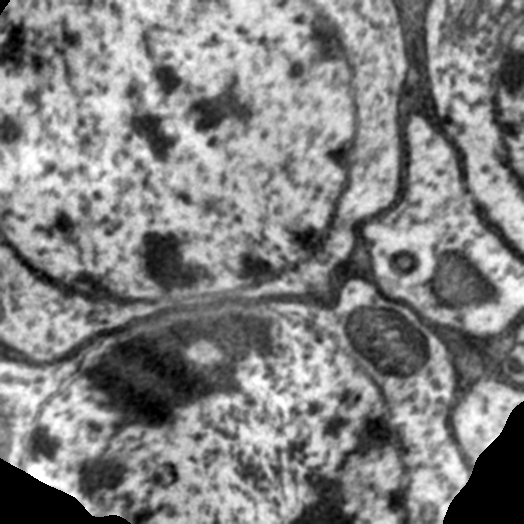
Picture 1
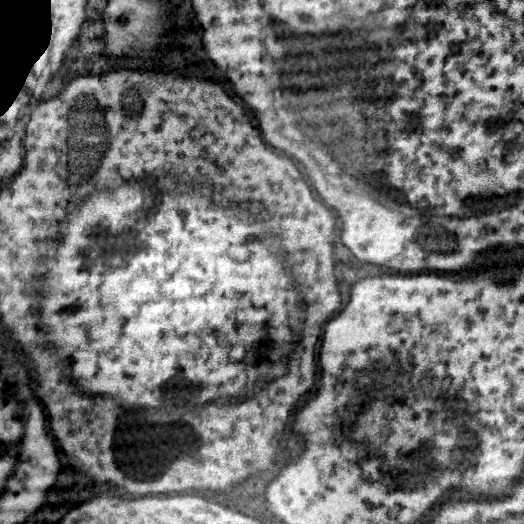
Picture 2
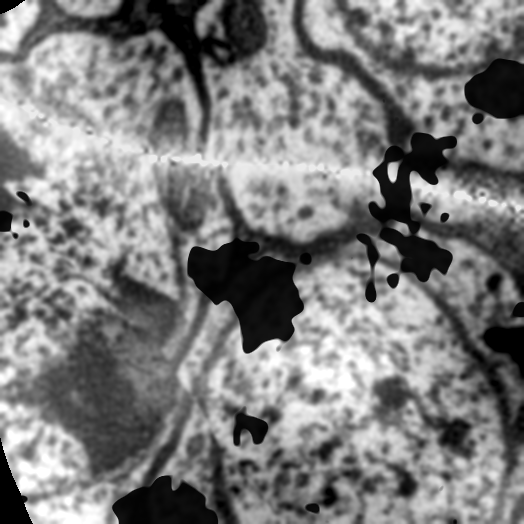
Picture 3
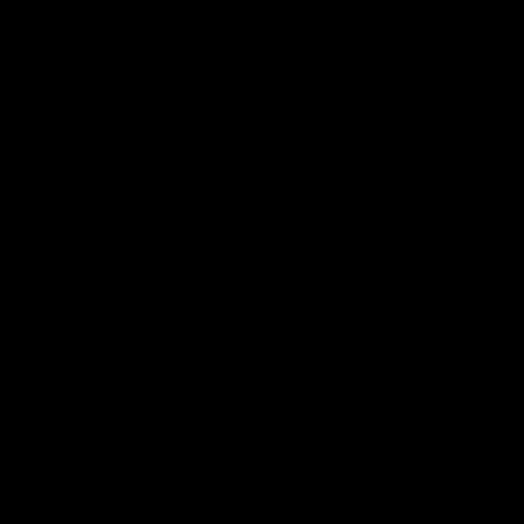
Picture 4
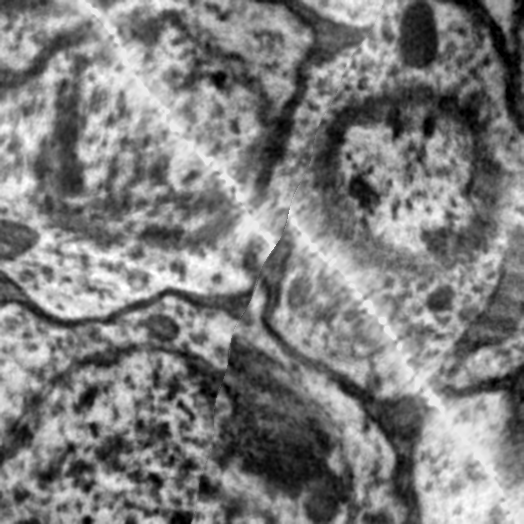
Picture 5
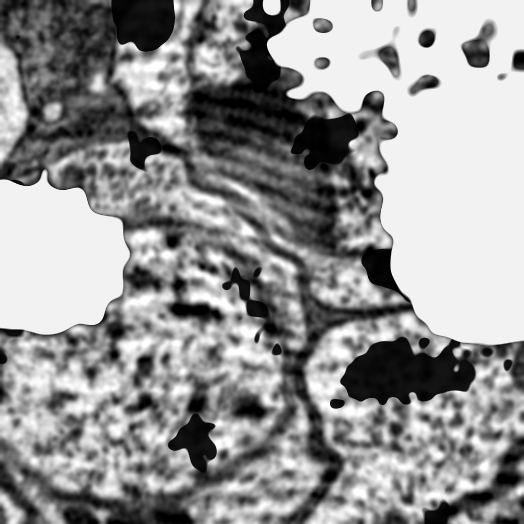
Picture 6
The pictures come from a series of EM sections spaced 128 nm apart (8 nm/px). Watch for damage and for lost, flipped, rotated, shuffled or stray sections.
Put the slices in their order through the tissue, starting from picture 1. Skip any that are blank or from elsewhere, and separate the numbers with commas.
1, 3, 6, 2, 5

